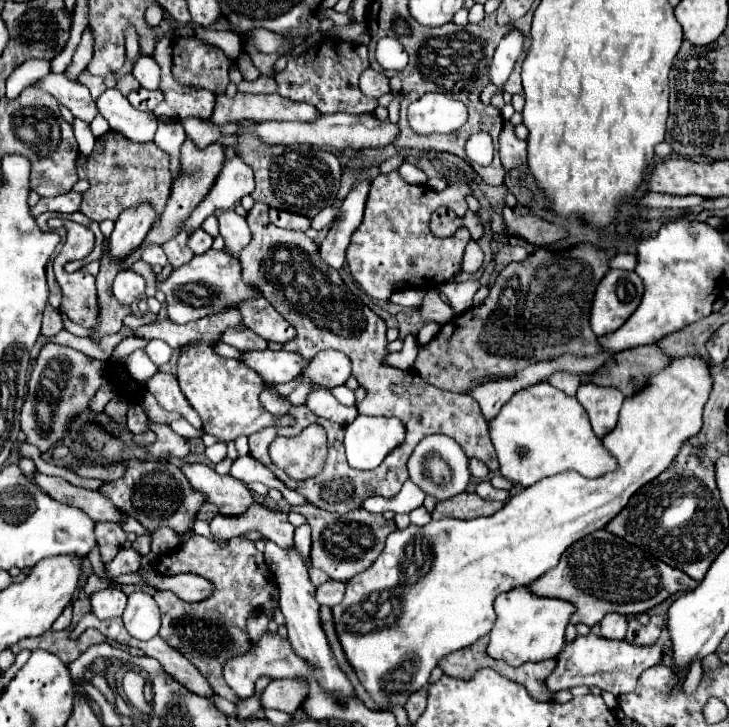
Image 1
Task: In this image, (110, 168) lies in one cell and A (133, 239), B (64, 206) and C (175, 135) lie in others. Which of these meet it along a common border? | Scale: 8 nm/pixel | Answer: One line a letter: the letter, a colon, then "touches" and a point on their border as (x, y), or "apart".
A: touches (135, 205)
B: touches (81, 201)
C: touches (168, 159)

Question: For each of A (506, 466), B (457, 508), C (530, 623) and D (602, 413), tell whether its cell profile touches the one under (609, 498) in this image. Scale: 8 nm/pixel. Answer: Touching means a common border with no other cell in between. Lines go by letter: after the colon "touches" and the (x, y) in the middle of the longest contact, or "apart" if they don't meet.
A: touches (579, 472)
B: touches (468, 519)
C: touches (495, 600)
D: touches (617, 419)

